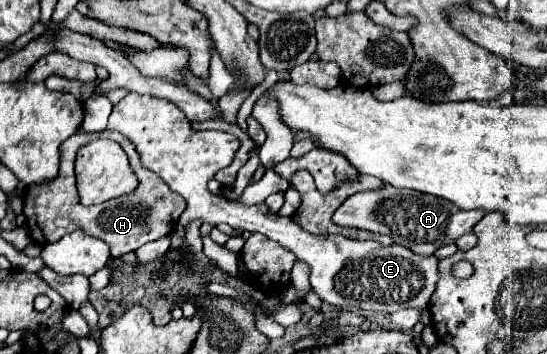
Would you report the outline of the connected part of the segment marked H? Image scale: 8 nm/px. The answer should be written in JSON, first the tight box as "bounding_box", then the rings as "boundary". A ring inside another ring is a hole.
{"bounding_box":[23,130,185,258],"boundary":[[[105,130],[105,132],[99,132],[99,134],[77,132],[61,144],[59,160],[61,160],[61,164],[59,164],[57,178],[43,184],[43,186],[29,186],[25,190],[25,196],[23,196],[23,214],[27,218],[27,230],[29,230],[31,240],[37,242],[39,246],[57,242],[73,230],[85,230],[89,236],[97,236],[103,242],[107,242],[109,248],[111,248],[111,256],[119,258],[123,254],[135,252],[137,248],[141,248],[147,242],[159,240],[161,236],[173,232],[177,222],[179,222],[179,216],[185,210],[183,198],[179,194],[173,194],[169,190],[169,186],[165,186],[165,182],[161,182],[161,178],[157,178],[157,174],[153,174],[151,170],[145,170],[141,166],[141,160],[139,160],[135,146],[121,132],[115,132],[115,130]],[[93,138],[111,138],[111,140],[121,144],[125,154],[129,156],[131,168],[135,170],[135,174],[139,178],[139,186],[133,194],[113,198],[113,200],[99,204],[99,206],[87,206],[85,208],[85,206],[81,206],[79,196],[77,196],[73,166],[75,166],[77,150]]]}

